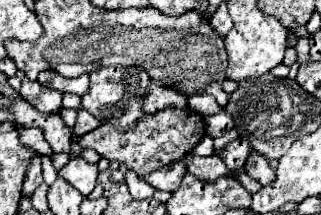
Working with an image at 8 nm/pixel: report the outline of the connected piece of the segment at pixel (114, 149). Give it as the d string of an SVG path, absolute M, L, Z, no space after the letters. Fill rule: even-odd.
M168 107L158 113L144 113L138 119L138 127L128 133L120 133L110 125L100 125L80 139L80 147L94 149L104 159L118 161L128 169L136 171L140 177L146 177L154 169L184 159L188 153L192 153L192 149L202 137L204 137L204 119L198 113L194 113L192 109L180 111Z

